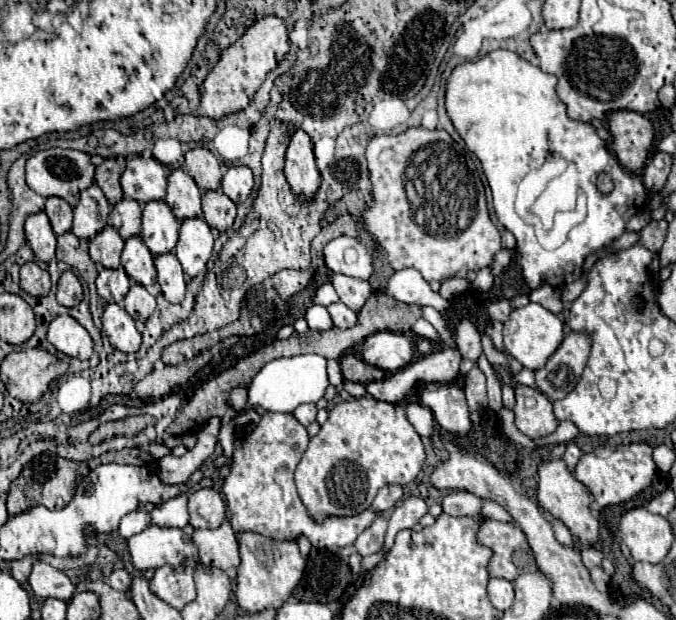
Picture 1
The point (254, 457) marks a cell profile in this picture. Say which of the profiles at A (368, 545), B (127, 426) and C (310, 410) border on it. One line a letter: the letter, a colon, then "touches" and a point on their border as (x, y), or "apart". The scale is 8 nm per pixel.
A: touches (365, 528)
B: apart
C: touches (299, 421)

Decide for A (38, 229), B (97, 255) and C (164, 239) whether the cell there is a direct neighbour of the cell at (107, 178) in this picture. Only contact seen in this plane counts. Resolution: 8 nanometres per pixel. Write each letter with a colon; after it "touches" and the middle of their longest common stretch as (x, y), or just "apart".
A: apart
B: apart
C: apart

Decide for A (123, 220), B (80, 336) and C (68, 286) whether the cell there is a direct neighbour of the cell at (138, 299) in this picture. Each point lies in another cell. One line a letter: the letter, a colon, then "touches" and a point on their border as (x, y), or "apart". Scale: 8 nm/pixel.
A: apart
B: apart
C: apart

